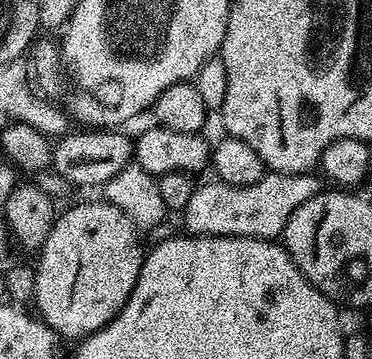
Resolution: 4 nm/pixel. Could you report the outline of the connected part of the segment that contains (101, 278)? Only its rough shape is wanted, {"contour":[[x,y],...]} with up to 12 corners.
{"contour":[[110,203],[55,218],[33,302],[63,340],[124,309],[144,247]]}

